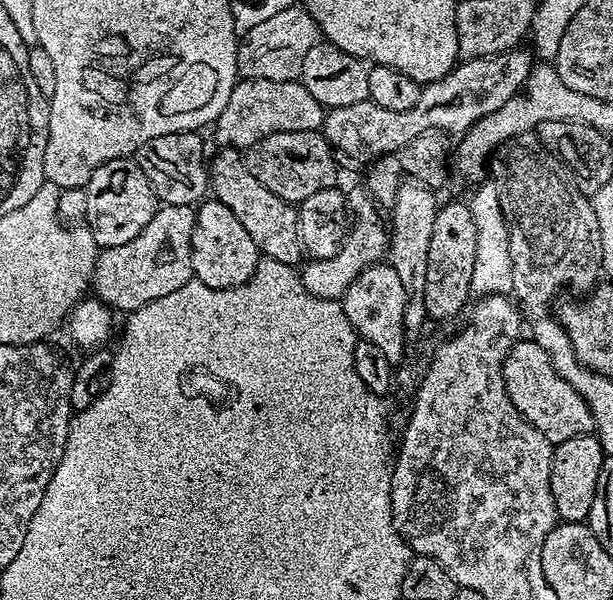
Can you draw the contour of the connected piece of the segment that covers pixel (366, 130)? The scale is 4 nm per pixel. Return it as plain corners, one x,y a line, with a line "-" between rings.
519,46
495,56
481,56
475,60
463,59
454,71
444,78
425,85
422,101
407,112
386,110
372,99
356,102
352,106
331,108
325,113
321,131
341,159
343,156
344,159
351,160
346,161
351,165
364,166
370,166
382,156
412,143
427,128
443,129
450,134
464,133
480,118
500,110
504,102
508,102
517,92
522,91
528,74
536,63
531,49
527,48

